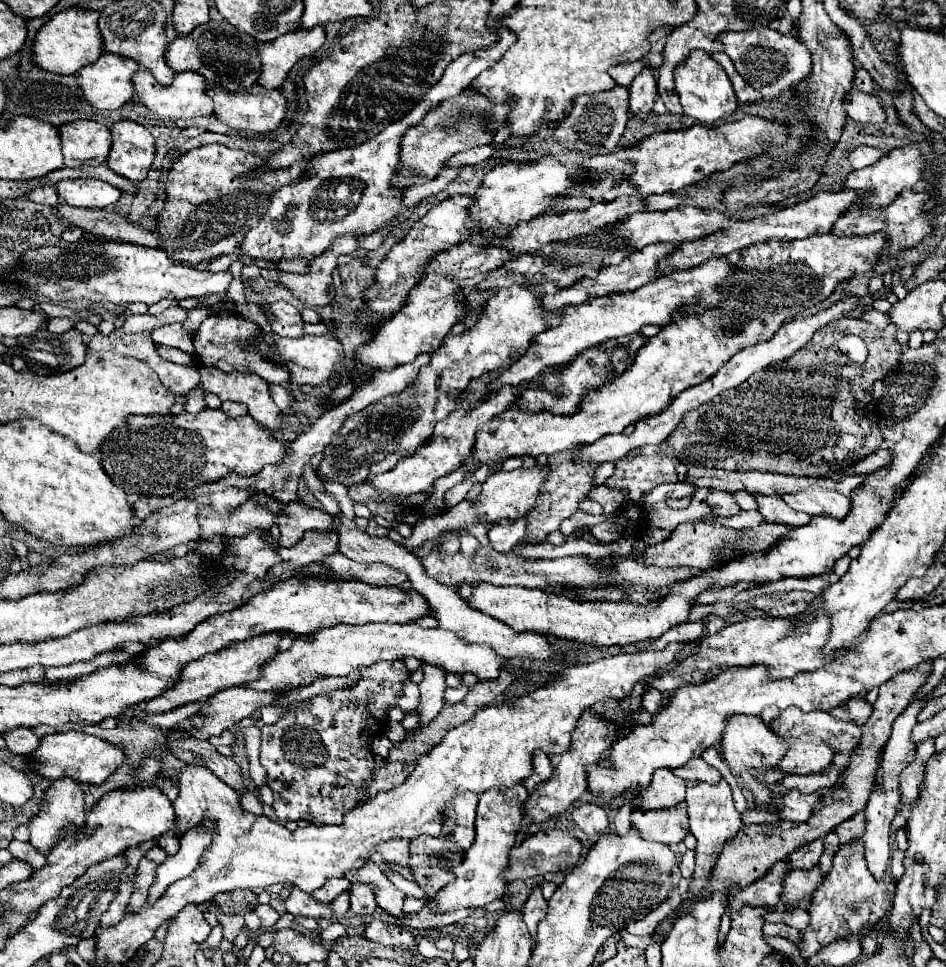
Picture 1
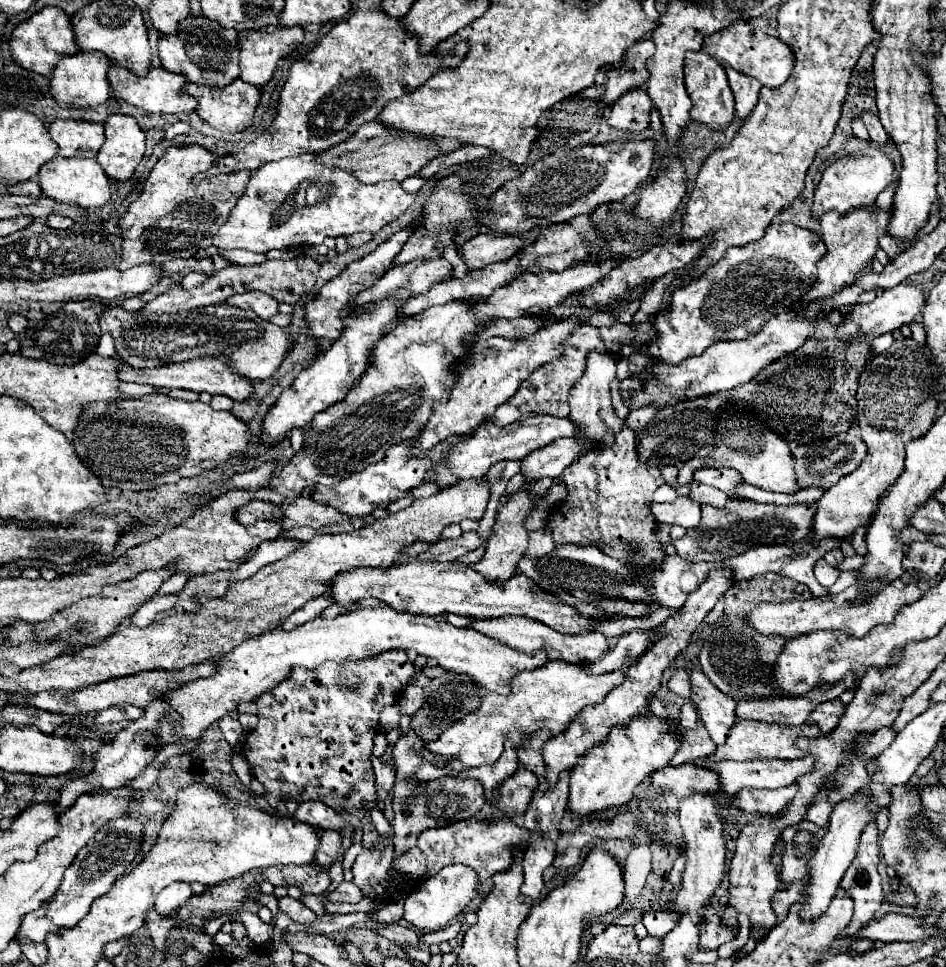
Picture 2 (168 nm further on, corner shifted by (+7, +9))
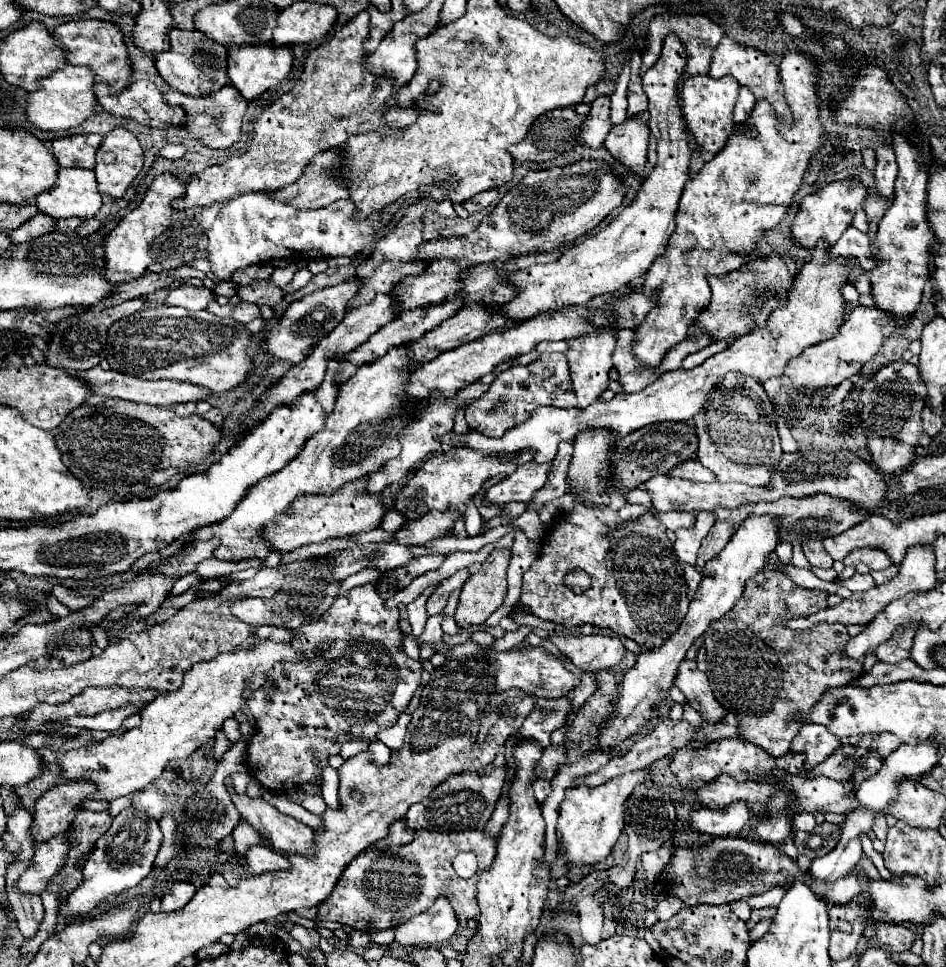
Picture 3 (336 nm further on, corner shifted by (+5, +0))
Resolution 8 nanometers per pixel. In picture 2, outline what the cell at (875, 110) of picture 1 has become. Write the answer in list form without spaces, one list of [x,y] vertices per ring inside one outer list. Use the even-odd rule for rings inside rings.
[[[862,112],[862,120],[864,120],[864,124],[866,124],[868,132],[870,132],[872,142],[876,142],[876,144],[886,144],[888,142],[888,134],[882,128],[878,116],[874,116],[872,112]]]

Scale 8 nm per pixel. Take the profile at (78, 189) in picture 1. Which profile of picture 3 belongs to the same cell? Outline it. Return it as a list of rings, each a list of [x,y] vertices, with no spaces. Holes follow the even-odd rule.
[[[58,169],[56,185],[36,197],[40,213],[54,219],[80,217],[90,219],[102,207],[102,197],[96,189],[96,177],[90,169]]]

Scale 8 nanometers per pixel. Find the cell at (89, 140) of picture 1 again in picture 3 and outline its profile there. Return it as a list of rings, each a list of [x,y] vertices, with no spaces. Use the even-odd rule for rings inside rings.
[[[68,135],[52,141],[52,153],[60,167],[94,169],[94,155],[102,135]]]

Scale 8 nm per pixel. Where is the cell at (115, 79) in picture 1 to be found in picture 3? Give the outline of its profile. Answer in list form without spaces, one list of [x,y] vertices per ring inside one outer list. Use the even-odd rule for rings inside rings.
[[[64,65],[62,69],[58,69],[56,73],[52,73],[50,77],[38,83],[40,83],[40,89],[28,93],[28,101],[26,101],[26,117],[36,129],[54,131],[54,133],[66,131],[66,129],[78,127],[94,113],[94,105],[96,105],[96,99],[92,93],[94,73],[88,67]]]

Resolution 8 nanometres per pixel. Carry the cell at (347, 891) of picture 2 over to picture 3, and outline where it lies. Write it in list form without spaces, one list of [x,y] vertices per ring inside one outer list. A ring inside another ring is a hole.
[[[418,829],[414,841],[402,847],[376,847],[370,845],[342,871],[334,891],[326,901],[318,905],[316,921],[340,921],[352,929],[360,931],[380,931],[396,929],[410,917],[424,913],[438,897],[446,897],[454,907],[458,921],[474,919],[480,913],[476,901],[478,875],[490,869],[496,857],[496,839],[484,831],[428,831]],[[472,851],[478,857],[478,873],[470,879],[456,875],[452,859],[462,853]]]

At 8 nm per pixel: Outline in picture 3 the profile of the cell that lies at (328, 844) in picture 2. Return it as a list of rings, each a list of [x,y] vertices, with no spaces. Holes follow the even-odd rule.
[[[228,787],[228,791],[232,795],[234,805],[244,815],[244,819],[250,825],[254,825],[254,829],[260,835],[272,841],[276,849],[304,853],[304,855],[314,853],[314,843],[312,843],[314,831],[308,825],[280,813],[276,807],[272,807],[264,799],[252,799],[248,795],[238,795],[234,787]]]

